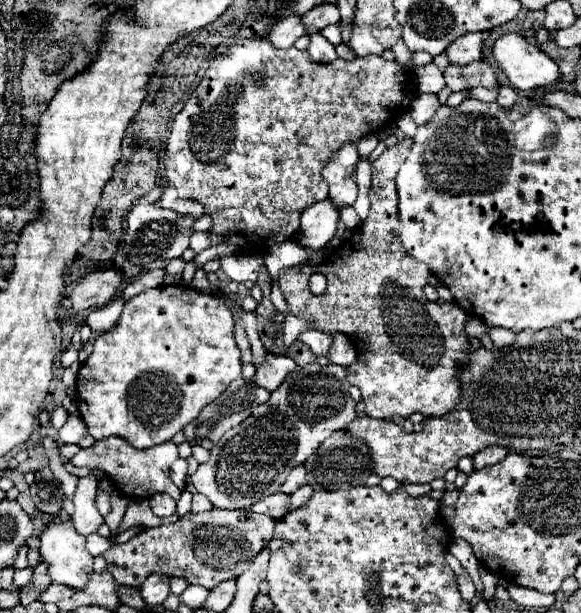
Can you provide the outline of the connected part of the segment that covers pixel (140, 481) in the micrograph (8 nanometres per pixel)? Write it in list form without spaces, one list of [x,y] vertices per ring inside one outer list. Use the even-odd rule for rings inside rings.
[[[113,436],[113,438],[105,438],[101,442],[95,442],[87,450],[79,450],[71,458],[71,464],[73,466],[85,466],[91,470],[103,468],[107,478],[117,486],[119,494],[123,494],[127,498],[149,498],[157,492],[167,492],[169,496],[179,500],[181,490],[169,478],[169,468],[173,464],[173,460],[177,460],[177,456],[179,456],[177,446],[171,440],[165,444],[159,444],[157,448],[137,449],[131,448],[125,440]]]

